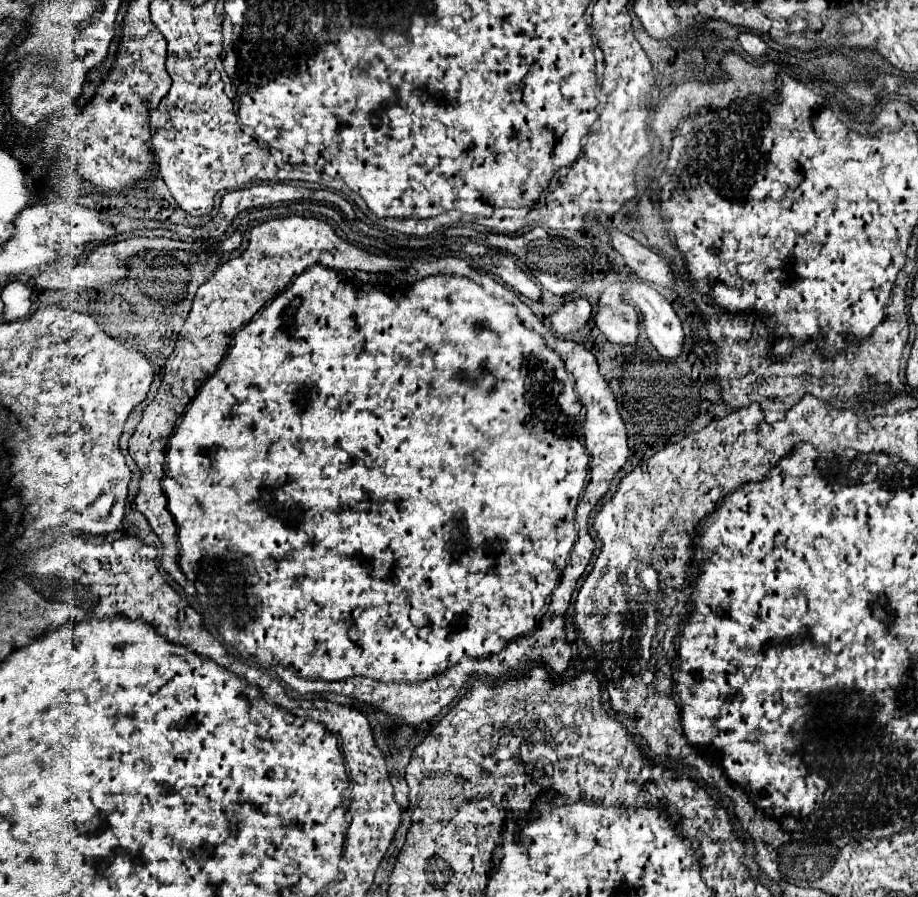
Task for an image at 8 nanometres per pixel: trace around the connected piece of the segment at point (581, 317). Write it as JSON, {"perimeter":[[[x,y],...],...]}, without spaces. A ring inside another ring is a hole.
{"perimeter":[[[572,298],[566,306],[562,306],[556,314],[550,316],[552,328],[558,336],[568,336],[572,332],[582,330],[592,316],[592,306],[586,298]]]}

